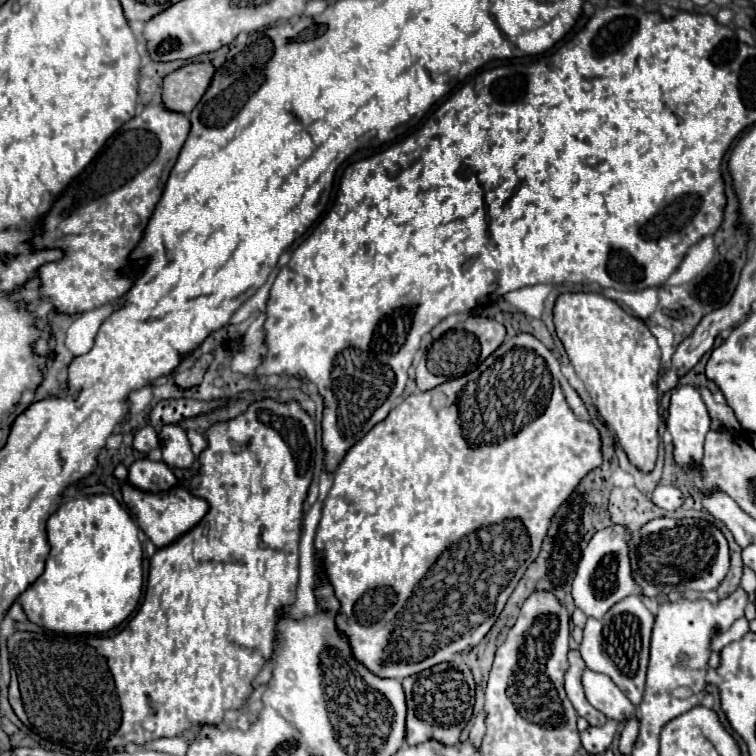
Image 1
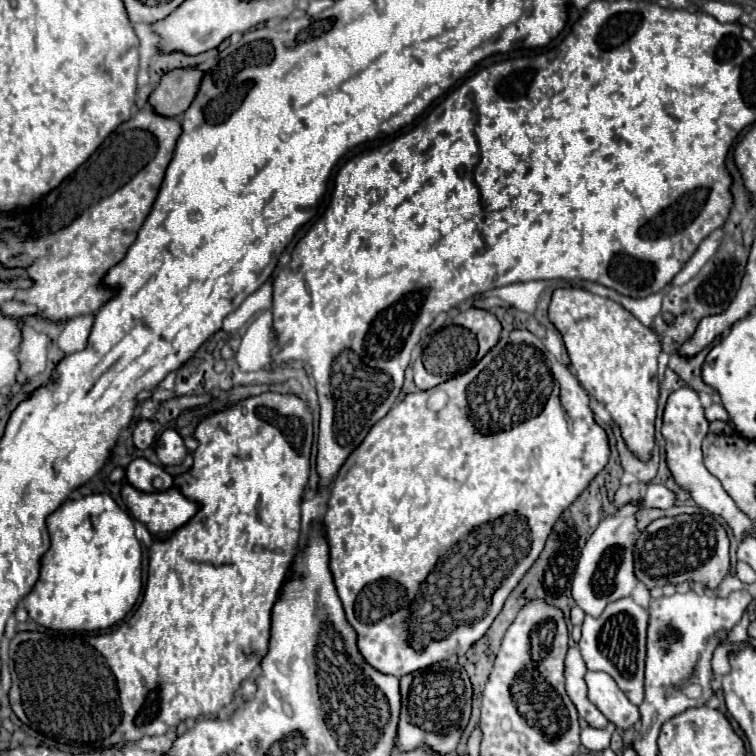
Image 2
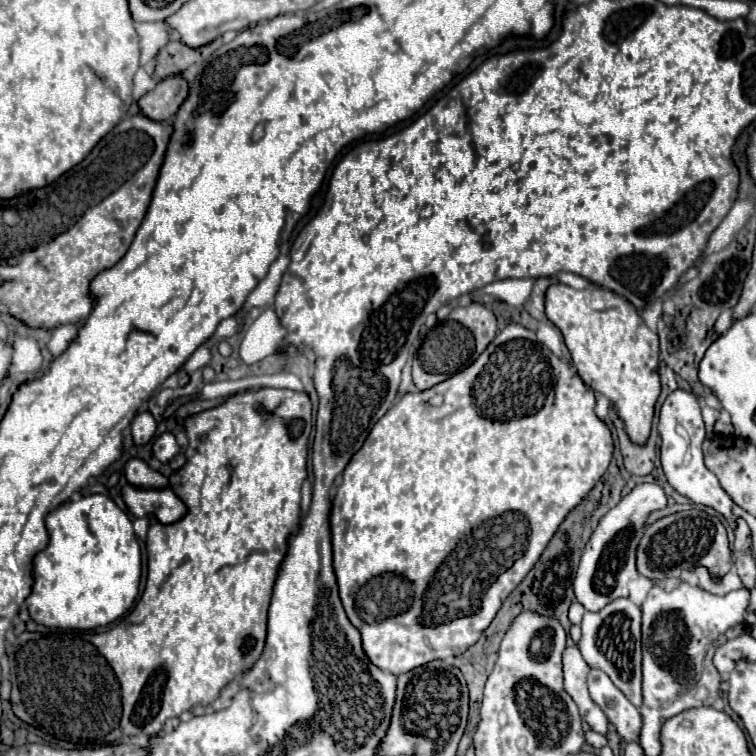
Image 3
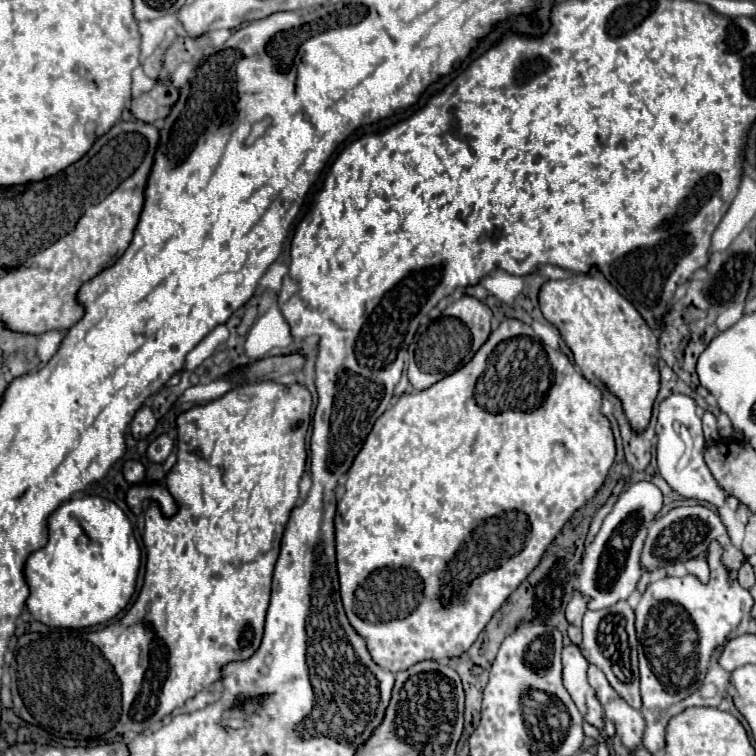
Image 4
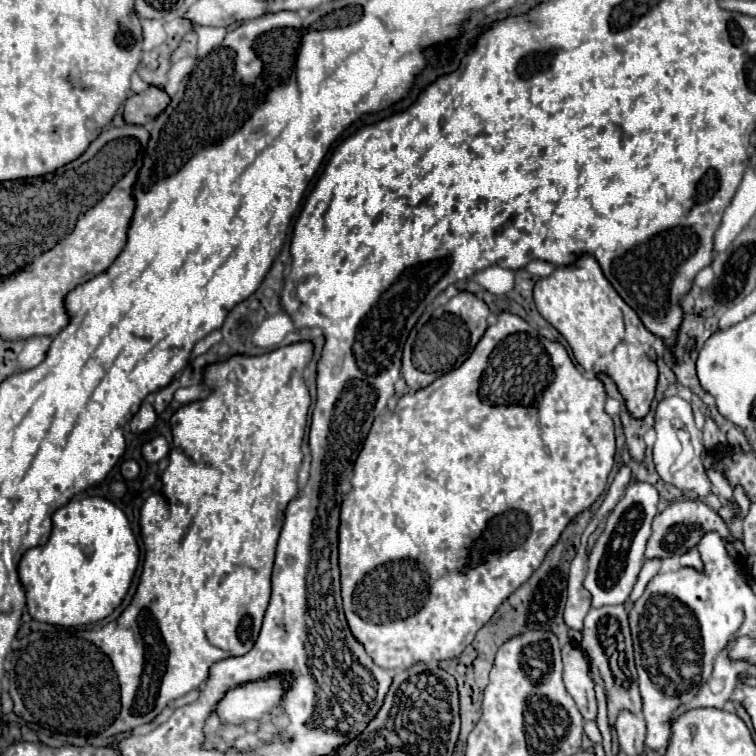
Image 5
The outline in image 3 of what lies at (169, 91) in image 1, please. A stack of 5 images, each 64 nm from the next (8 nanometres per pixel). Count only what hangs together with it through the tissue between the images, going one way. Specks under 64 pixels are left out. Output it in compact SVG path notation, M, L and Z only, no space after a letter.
M180 76L164 78L162 82L156 84L154 90L146 92L140 100L138 106L144 116L156 122L170 122L188 96L188 82L182 80Z

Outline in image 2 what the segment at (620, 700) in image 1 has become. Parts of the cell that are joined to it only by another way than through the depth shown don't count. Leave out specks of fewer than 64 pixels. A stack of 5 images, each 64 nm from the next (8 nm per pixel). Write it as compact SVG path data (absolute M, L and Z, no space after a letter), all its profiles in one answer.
M588 672L588 698L590 702L620 730L630 730L638 726L640 712L626 698L626 694L616 686L616 682L606 672Z

